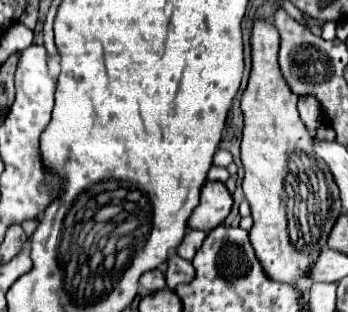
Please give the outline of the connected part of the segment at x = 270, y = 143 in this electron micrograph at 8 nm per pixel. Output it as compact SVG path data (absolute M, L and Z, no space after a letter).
M256 18L252 24L252 72L248 86L242 94L244 136L242 136L242 164L244 164L244 194L252 208L254 226L250 230L250 242L266 274L272 280L296 282L306 278L306 268L315 262L319 250L298 250L288 236L286 228L286 192L284 178L288 174L288 156L296 150L312 152L310 134L298 116L298 96L286 86L282 72L278 70L278 46L280 36L272 22Z

